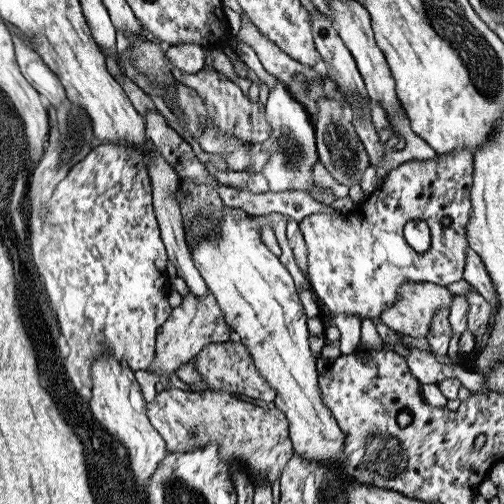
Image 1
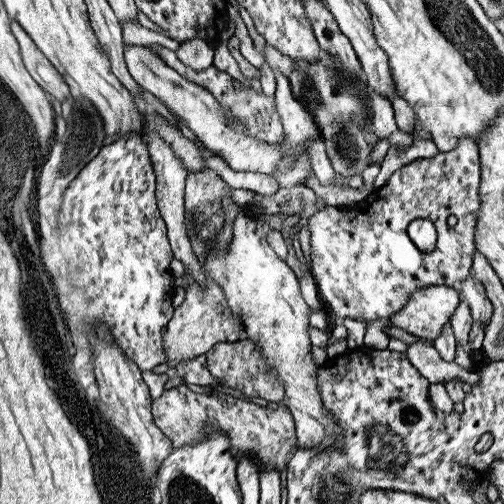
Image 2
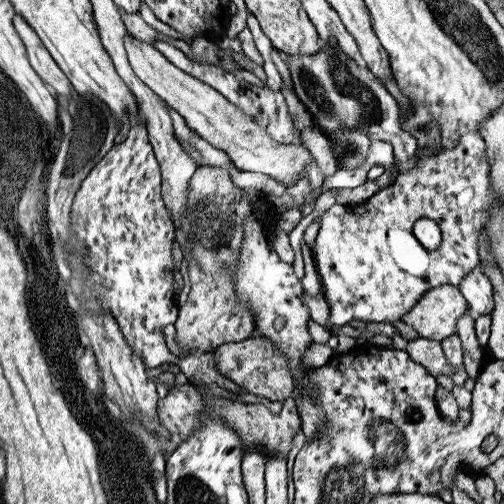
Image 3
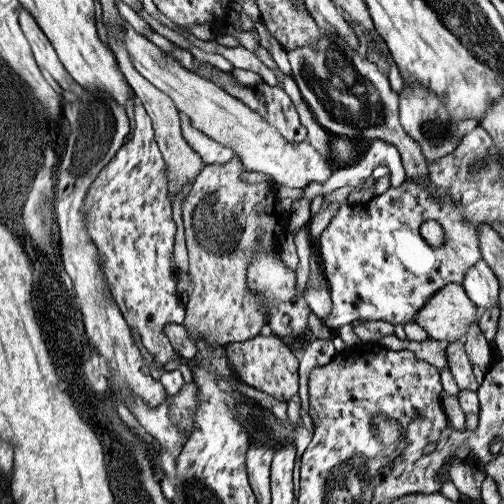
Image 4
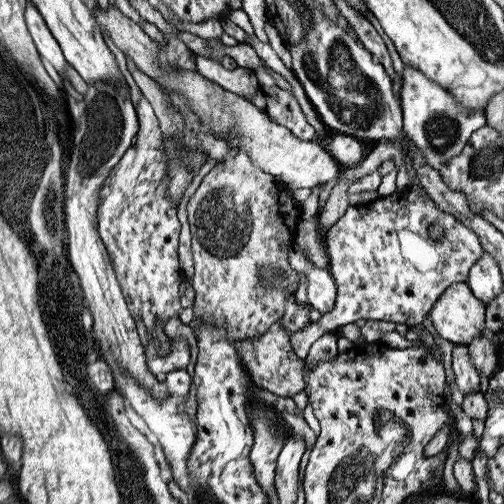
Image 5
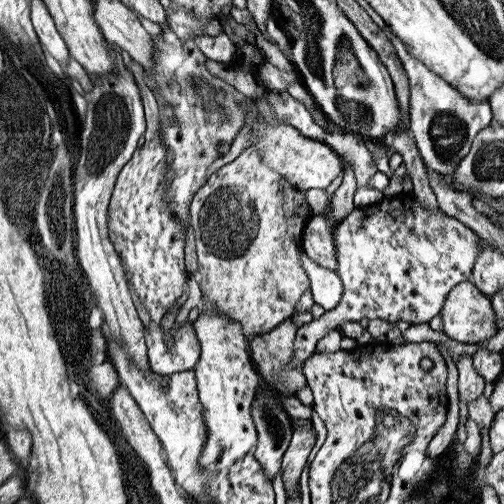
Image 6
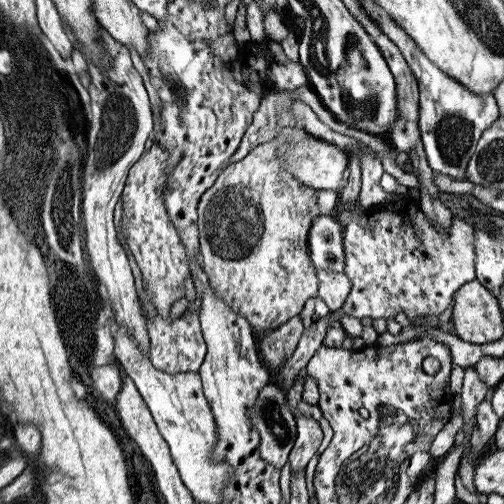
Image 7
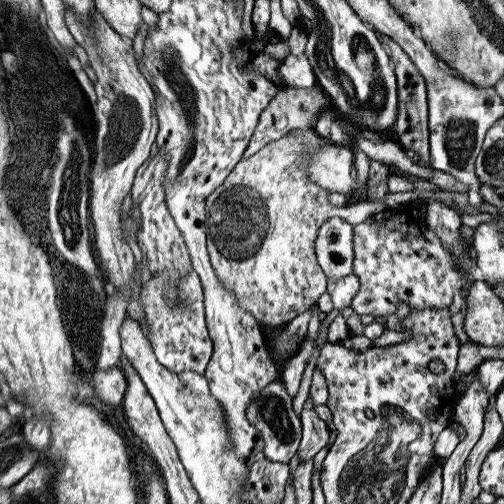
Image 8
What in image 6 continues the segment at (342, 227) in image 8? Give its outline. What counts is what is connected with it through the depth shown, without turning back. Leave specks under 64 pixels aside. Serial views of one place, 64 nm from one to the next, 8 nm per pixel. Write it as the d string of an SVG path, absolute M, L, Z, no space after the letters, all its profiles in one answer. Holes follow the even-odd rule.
M311 216L303 228L303 252L305 256L327 270L337 270L337 250L335 250L335 222L327 222L327 216Z

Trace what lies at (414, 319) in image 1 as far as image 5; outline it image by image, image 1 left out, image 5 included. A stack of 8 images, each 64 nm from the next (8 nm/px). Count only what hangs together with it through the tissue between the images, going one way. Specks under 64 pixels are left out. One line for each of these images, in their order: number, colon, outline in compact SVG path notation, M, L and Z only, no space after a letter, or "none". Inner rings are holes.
2: M453 286L419 288L399 312L389 316L389 322L413 338L433 342L445 326L451 326L459 302L459 292Z
3: M445 284L431 288L403 322L419 332L419 338L443 342L449 336L457 336L459 318L469 314L469 302L461 294L459 286Z
4: M447 284L419 312L415 324L419 324L429 338L437 342L463 342L467 340L469 326L477 326L477 308L475 302L465 294L467 290L461 284Z
5: M457 282L457 284L451 284L451 288L447 288L443 292L443 296L439 298L439 302L429 312L427 318L433 322L435 332L437 332L439 338L449 340L451 344L469 346L473 340L491 336L489 330L485 328L485 322L487 322L485 314L487 314L487 304L473 294L473 290L471 290L471 286L467 282Z

